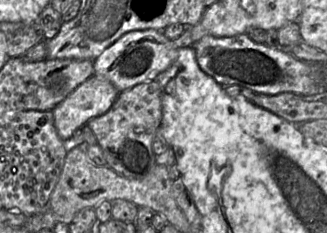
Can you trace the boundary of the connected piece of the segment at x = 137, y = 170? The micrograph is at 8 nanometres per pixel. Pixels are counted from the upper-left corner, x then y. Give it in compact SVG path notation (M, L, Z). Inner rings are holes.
M157 80L147 81L119 93L112 107L86 124L101 147L107 166L132 179L147 175L156 165L152 143L162 124L162 92Z

